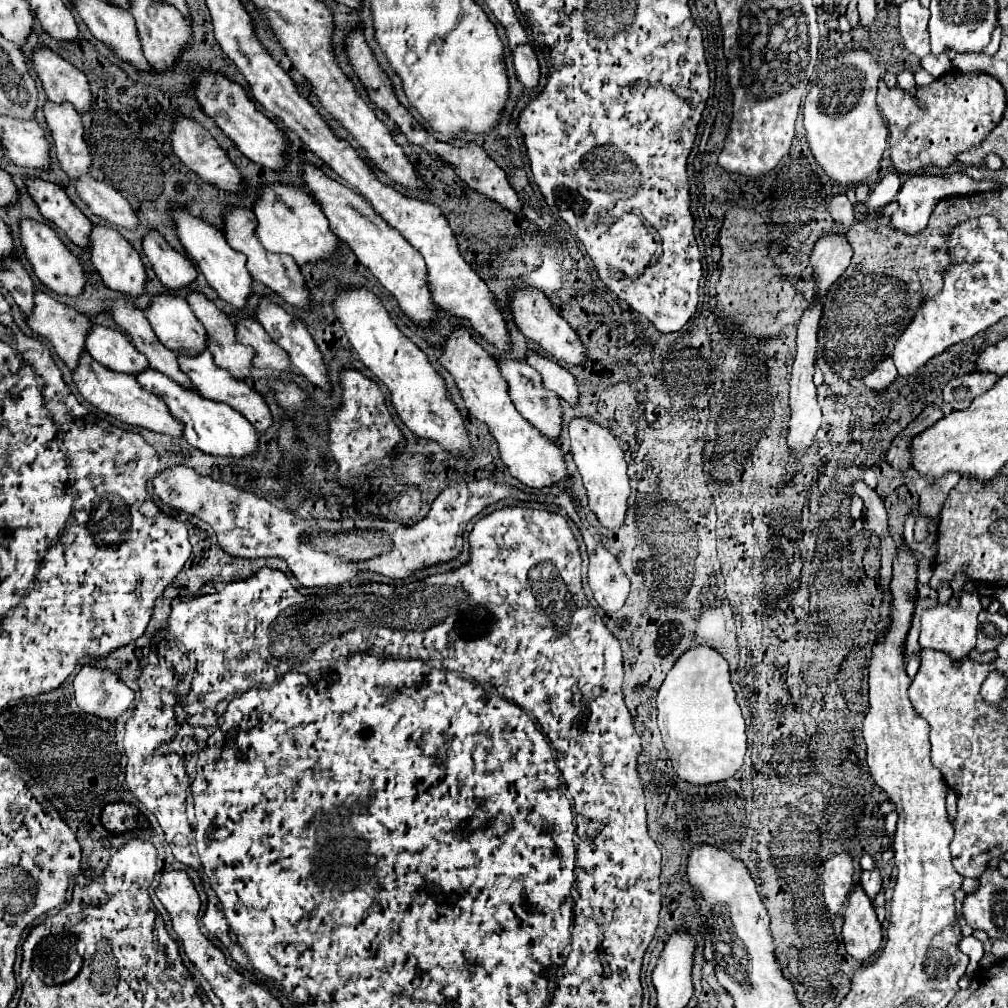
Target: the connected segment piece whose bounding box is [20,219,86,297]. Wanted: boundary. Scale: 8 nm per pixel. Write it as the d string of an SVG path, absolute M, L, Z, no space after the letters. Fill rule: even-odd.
M20 219L20 245L24 249L26 259L34 267L36 277L48 289L52 289L54 293L60 293L60 295L70 295L70 297L76 297L82 293L86 275L84 275L80 261L66 249L66 245L58 239L58 235L46 223L40 223L34 219Z

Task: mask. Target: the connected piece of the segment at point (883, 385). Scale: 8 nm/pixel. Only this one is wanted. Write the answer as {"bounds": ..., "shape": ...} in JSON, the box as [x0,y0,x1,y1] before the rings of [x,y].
{"bounds":[862,357,898,393],"shape":[[[888,357],[888,359],[884,359],[882,363],[878,363],[876,369],[862,379],[862,383],[864,383],[870,391],[880,393],[880,391],[886,391],[886,389],[896,381],[896,375],[898,375],[898,373],[896,373],[896,369],[894,369],[894,363],[892,363],[892,359]]]}

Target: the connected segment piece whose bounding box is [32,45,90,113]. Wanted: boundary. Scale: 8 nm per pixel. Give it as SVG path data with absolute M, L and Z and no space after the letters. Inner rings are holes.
M38 45L32 51L32 65L42 81L46 95L54 103L68 101L80 113L90 107L90 87L86 75L72 63L68 63L48 47Z

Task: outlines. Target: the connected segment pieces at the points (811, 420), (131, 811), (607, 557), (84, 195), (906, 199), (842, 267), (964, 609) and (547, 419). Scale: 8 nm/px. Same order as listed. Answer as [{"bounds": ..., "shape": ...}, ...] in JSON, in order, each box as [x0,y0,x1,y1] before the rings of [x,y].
[{"bounds":[788,301,822,453],"shape":[[[816,301],[800,319],[798,325],[798,337],[796,337],[796,359],[792,365],[792,379],[790,379],[790,429],[788,429],[788,449],[790,453],[804,453],[814,437],[816,431],[822,425],[822,411],[816,401],[816,387],[812,383],[814,377],[814,361],[816,361],[816,333],[818,333],[818,321],[820,321],[820,303]]]},{"bounds":[100,803,140,835],"shape":[[[112,803],[112,805],[106,805],[100,819],[110,833],[122,835],[140,825],[140,811],[128,803]]]},{"bounds":[582,531,630,611],"shape":[[[582,531],[582,535],[590,557],[588,585],[594,593],[594,599],[604,611],[618,611],[628,597],[630,581],[618,559],[602,543],[598,543],[588,531]]]},{"bounds":[70,173,138,229],"shape":[[[90,173],[70,179],[70,183],[76,187],[78,197],[90,205],[92,213],[104,217],[114,227],[126,227],[134,229],[138,225],[138,219],[130,207],[130,203],[106,183],[100,183]]]},{"bounds":[890,173,996,235],"shape":[[[954,173],[948,179],[940,179],[934,175],[912,175],[904,181],[904,185],[900,187],[896,201],[898,201],[898,209],[890,219],[890,225],[896,231],[902,233],[910,233],[910,235],[918,235],[922,229],[926,229],[928,225],[928,217],[934,209],[934,205],[948,195],[968,195],[968,193],[976,193],[976,191],[990,191],[996,189],[996,183],[992,181],[974,181],[970,179],[966,173]]]},{"bounds":[808,235,852,297],"shape":[[[842,235],[820,237],[808,255],[812,279],[816,285],[816,297],[822,297],[830,285],[848,269],[852,249]]]},{"bounds":[920,593,982,659],"shape":[[[962,593],[960,595],[960,607],[952,609],[950,605],[938,605],[932,609],[926,609],[922,613],[922,631],[920,631],[920,647],[932,647],[936,651],[946,653],[952,659],[968,659],[970,651],[976,645],[976,631],[978,631],[978,613],[982,611],[978,595]]]},{"bounds":[496,359,562,439],"shape":[[[496,359],[502,377],[508,383],[508,393],[510,399],[514,403],[514,407],[518,409],[518,413],[530,421],[530,425],[534,425],[540,433],[544,433],[550,439],[556,439],[560,435],[560,425],[562,425],[562,407],[560,407],[560,397],[554,391],[548,391],[542,387],[542,379],[540,373],[536,373],[536,369],[532,369],[528,363],[518,361],[518,359]]]}]

